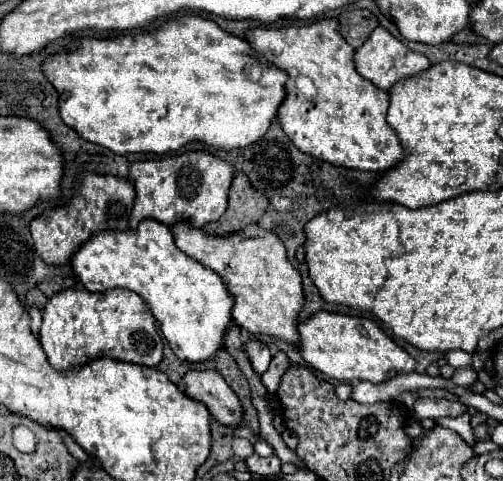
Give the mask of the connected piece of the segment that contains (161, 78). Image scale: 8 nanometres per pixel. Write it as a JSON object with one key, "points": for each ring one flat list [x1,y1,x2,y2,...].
{"points":[[181,16,177,20,169,20,167,24,163,24,161,28,157,28,153,32,141,32,141,34,133,34,133,36,119,36,119,38,105,38,105,40,83,38,75,52,71,52,71,54,59,52,53,58,49,58,43,64,43,68,45,68,45,76,49,78,49,82,53,82,53,86,61,94,61,102,59,102,61,118,65,122,69,122,69,126,75,128,81,138,101,144,115,154,129,154,129,152,169,154,169,152,177,152,183,146,193,144,193,142,199,142,205,148,243,150,245,146,251,146,253,142,261,140,267,134,269,124,273,122,273,118,277,118,277,110,287,96,287,90,285,90,287,74,269,62,257,60,251,52,255,52,255,50,249,46,249,42,245,38,237,38,237,36,221,30,213,20,205,20,201,16]]}

